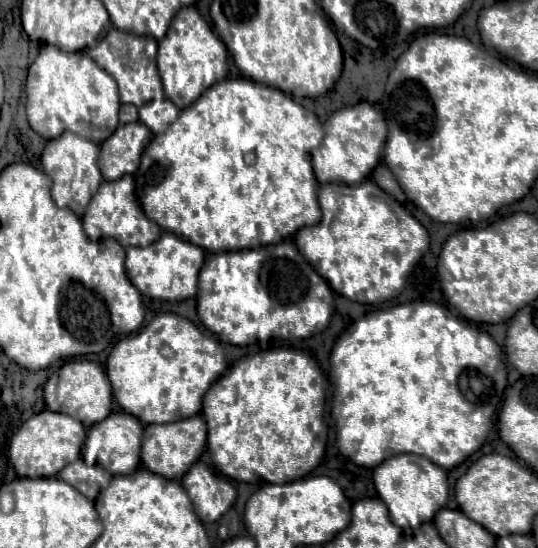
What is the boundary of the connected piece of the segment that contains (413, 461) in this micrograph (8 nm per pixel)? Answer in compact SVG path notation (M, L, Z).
M397 454L393 458L387 458L373 470L373 482L377 494L389 508L391 522L399 528L417 528L419 524L431 522L435 512L439 512L449 498L445 470L425 456L417 454Z

